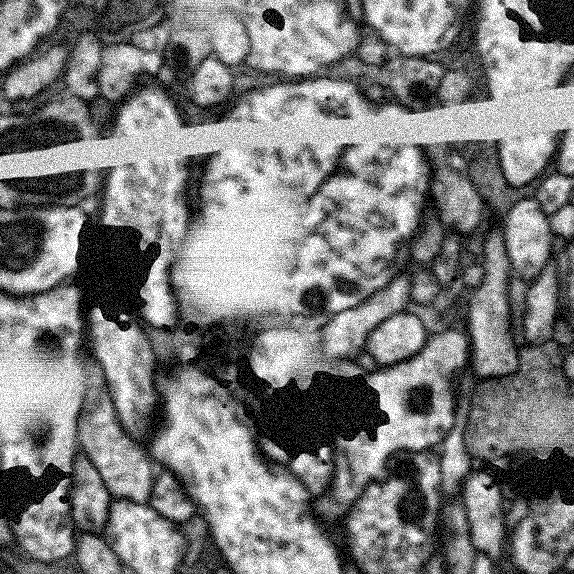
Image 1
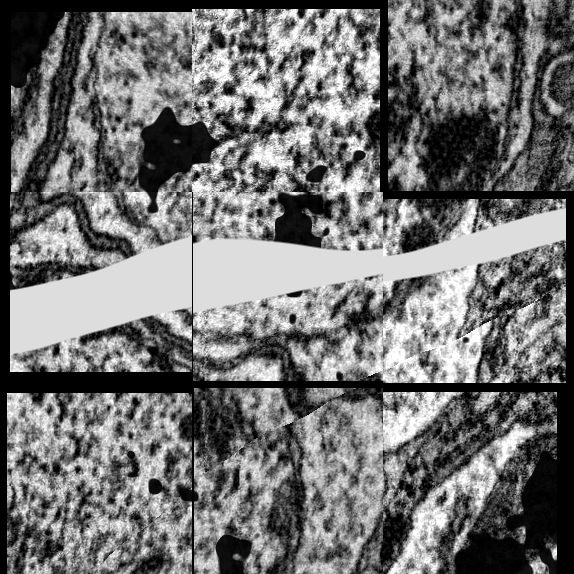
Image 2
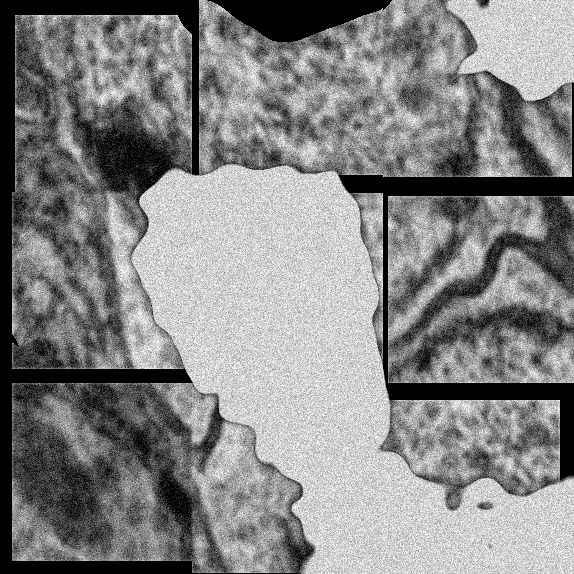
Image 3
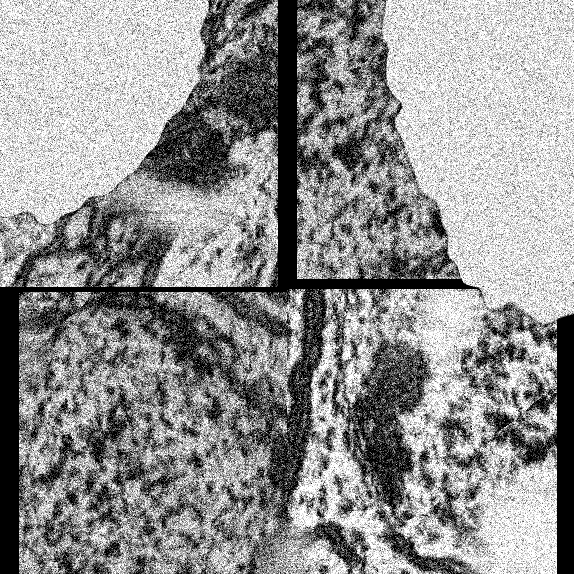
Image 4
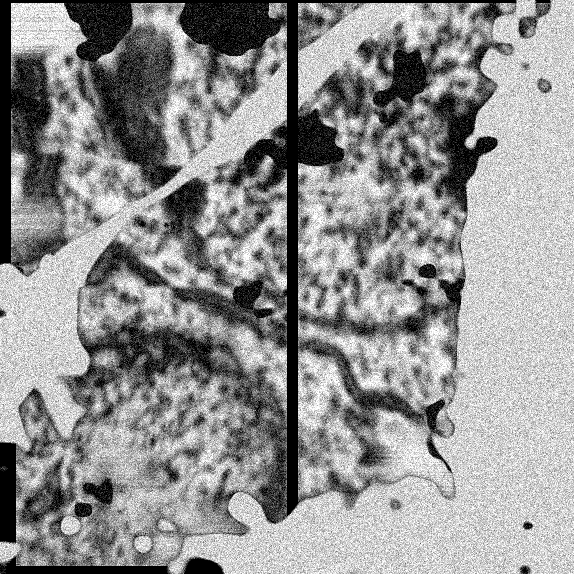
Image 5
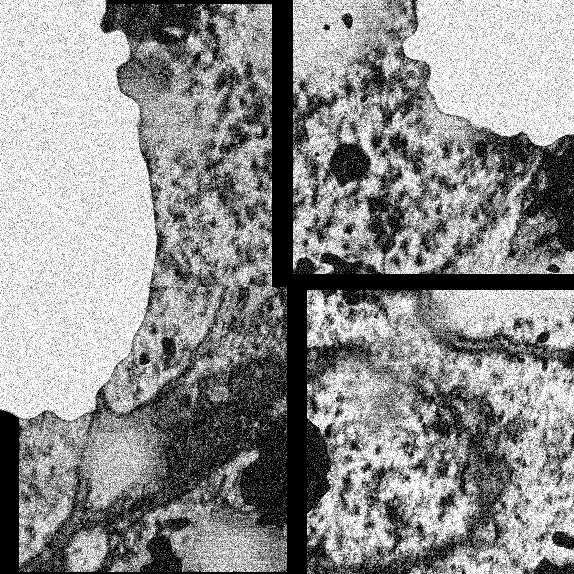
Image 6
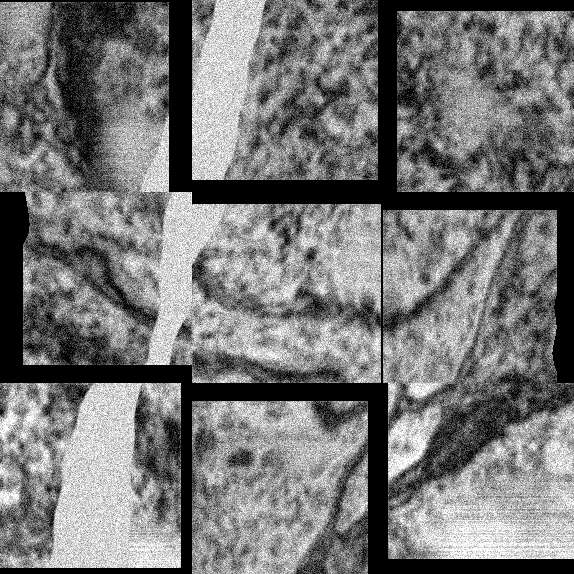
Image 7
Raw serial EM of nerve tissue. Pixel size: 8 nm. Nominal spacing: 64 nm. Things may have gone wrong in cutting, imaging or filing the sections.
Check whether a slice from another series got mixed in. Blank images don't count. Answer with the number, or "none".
1

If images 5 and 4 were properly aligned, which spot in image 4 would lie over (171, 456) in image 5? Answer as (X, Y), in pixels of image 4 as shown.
(170, 457)

